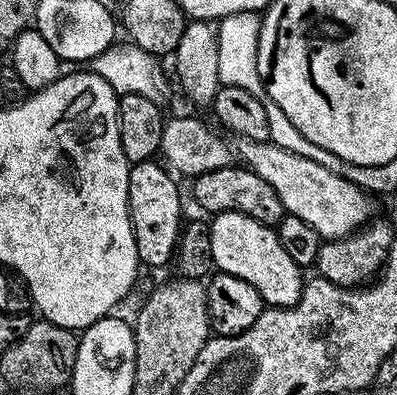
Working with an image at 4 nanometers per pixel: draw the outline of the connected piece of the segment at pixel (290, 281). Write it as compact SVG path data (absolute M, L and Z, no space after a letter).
M220 212L210 221L210 225L213 262L219 272L227 272L251 283L267 306L291 308L302 298L304 269L299 268L293 258L289 258L274 227L240 212Z

